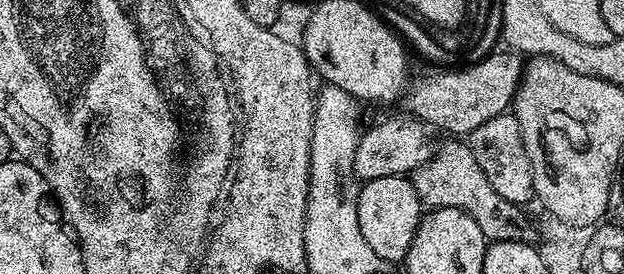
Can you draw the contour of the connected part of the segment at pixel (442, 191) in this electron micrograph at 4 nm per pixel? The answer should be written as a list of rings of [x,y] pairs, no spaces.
[[[455,138],[448,141],[448,144],[439,144],[434,149],[434,155],[410,173],[411,185],[417,190],[419,201],[424,209],[456,208],[469,214],[469,218],[473,218],[473,222],[481,226],[481,234],[489,242],[530,241],[531,224],[523,213],[526,211],[520,205],[501,198],[501,194],[493,190],[489,178],[485,178],[481,166],[477,166],[477,158],[473,158],[470,147],[466,143]]]

